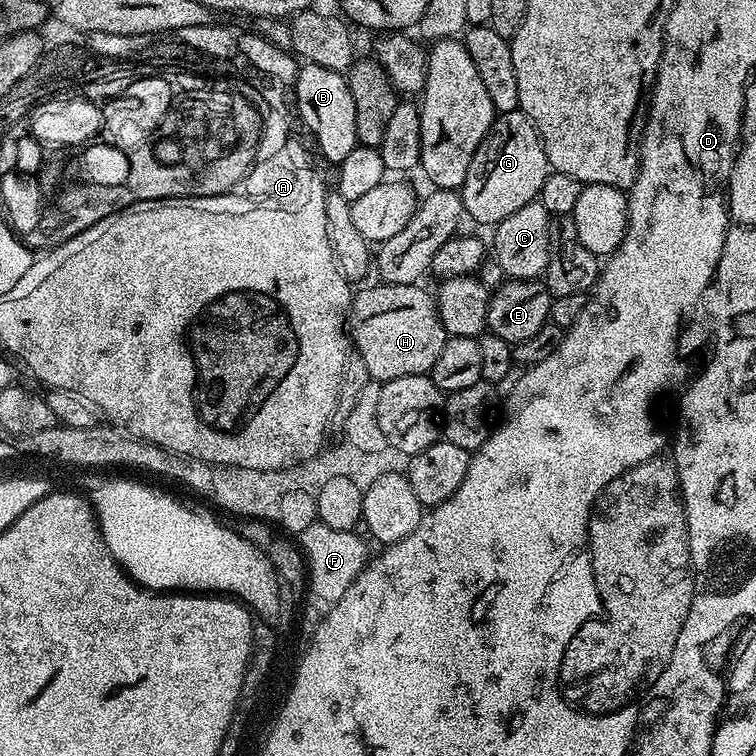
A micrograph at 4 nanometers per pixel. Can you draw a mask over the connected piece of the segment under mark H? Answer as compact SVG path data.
M382 282L377 285L361 291L359 289L353 295L348 326L351 345L364 360L369 377L384 383L394 378L429 373L448 337L441 324L439 307L433 293L431 296L420 284L385 284Z

